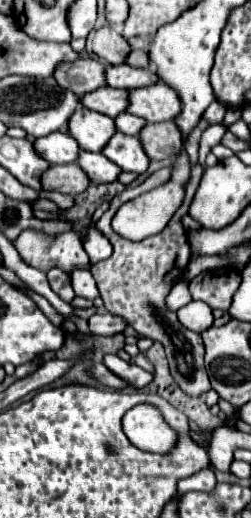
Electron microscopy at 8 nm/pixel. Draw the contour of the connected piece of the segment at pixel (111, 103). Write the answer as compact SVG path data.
M104 87L96 89L88 95L82 97L82 105L98 111L98 113L108 113L110 117L118 117L128 109L128 91L126 89L114 89L114 87Z

